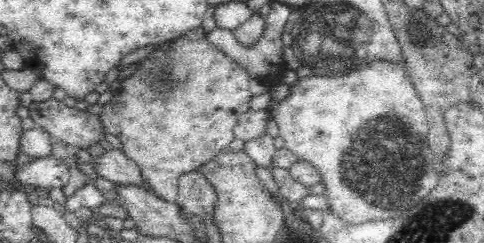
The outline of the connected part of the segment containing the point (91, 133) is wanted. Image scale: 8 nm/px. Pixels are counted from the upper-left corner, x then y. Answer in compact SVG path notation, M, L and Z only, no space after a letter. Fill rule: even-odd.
M51 98L33 102L28 108L28 116L36 123L36 127L45 130L53 140L60 140L66 145L87 149L107 135L100 116L90 115L87 110L67 107L63 100Z

